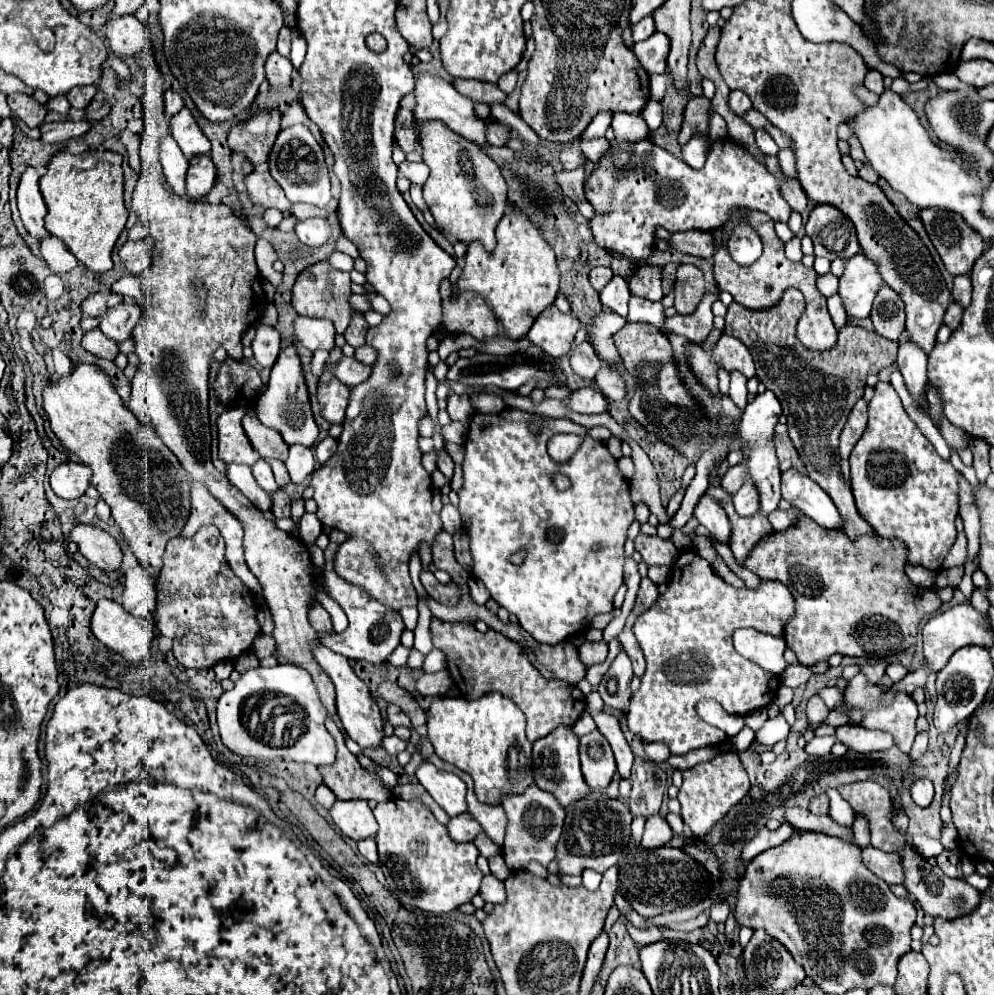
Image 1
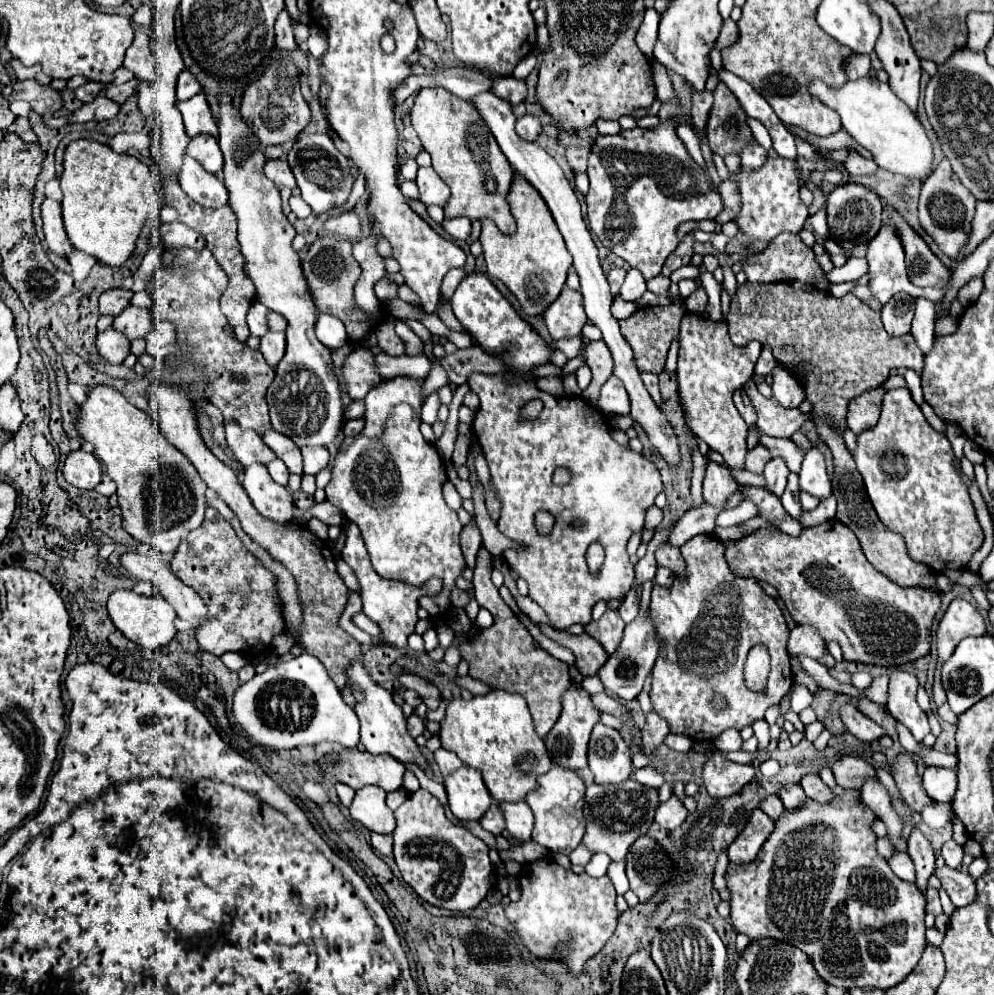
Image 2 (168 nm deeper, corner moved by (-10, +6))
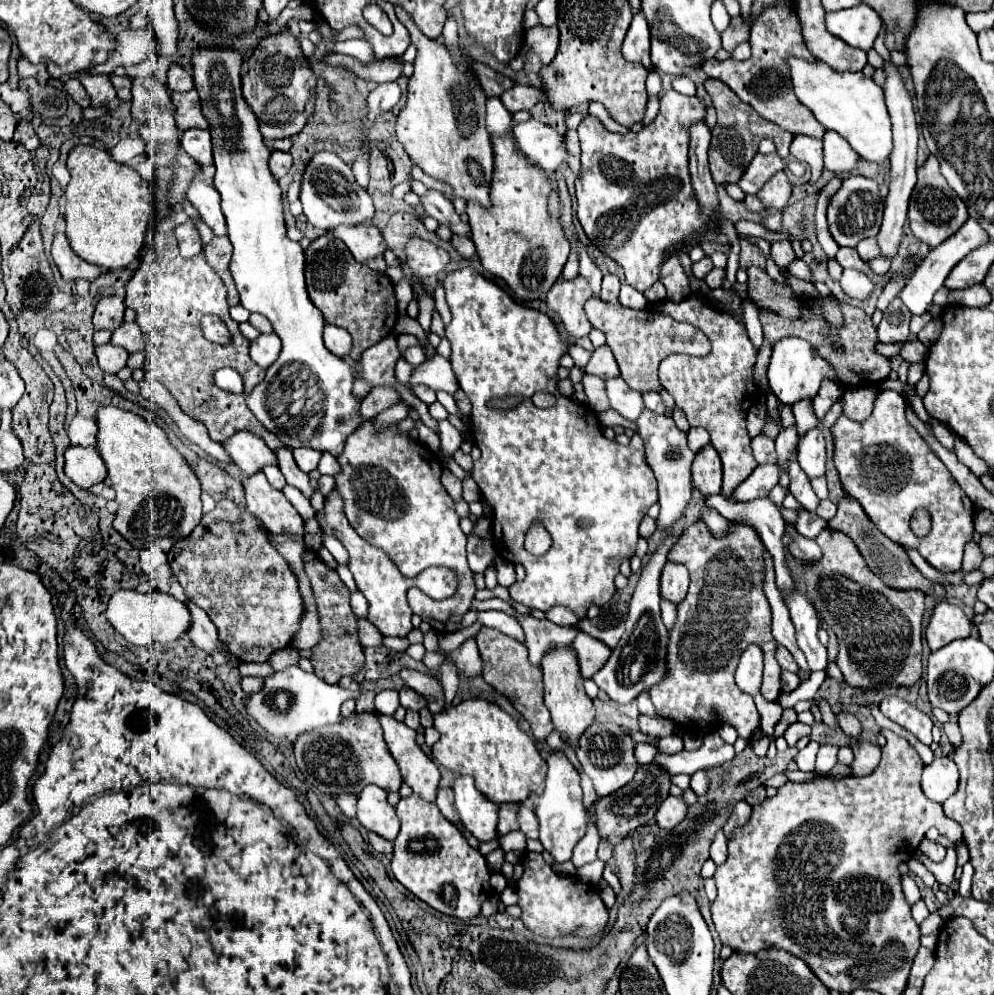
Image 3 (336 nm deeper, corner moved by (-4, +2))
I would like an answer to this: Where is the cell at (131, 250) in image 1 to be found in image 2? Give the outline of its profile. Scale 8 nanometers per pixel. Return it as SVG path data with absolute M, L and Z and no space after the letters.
M175 220L171 224L161 224L157 228L157 232L161 234L161 244L167 246L189 246L193 250L203 250L205 242L203 236L187 226L183 226L183 222Z

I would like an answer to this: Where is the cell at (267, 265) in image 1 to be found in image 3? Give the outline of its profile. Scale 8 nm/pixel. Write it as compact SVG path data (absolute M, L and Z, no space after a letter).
M197 172L193 176L193 180L189 180L187 200L195 206L195 210L203 218L203 222L213 230L213 234L217 234L217 236L227 234L225 218L223 218L221 208L219 208L219 194L213 186L205 184L201 172Z

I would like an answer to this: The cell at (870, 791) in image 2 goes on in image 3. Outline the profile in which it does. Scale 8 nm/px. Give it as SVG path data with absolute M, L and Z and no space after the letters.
M857 742L851 748L853 748L853 754L855 754L855 760L851 764L853 776L857 776L857 778L869 776L881 760L881 748L875 746L875 744L869 744L869 742Z

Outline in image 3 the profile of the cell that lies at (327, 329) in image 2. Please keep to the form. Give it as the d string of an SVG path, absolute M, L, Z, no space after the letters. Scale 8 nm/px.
M325 324L325 330L323 330L323 340L325 340L325 346L331 354L343 358L345 354L349 354L349 346L351 346L351 338L345 330L333 326L333 324Z

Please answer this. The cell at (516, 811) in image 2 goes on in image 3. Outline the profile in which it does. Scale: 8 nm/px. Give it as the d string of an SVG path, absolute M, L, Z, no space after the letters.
M527 804L519 806L519 810L517 810L517 822L519 822L519 830L527 838L537 838L537 816L533 814L533 810Z

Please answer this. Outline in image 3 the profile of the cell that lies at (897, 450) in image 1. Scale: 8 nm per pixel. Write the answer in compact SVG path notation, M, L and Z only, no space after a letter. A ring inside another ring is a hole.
M881 390L877 396L877 404L873 408L873 414L865 422L855 422L845 416L837 418L833 426L833 440L835 440L835 468L839 470L839 478L843 484L843 490L859 500L871 522L893 542L917 550L933 568L949 574L961 570L963 550L965 544L973 540L973 514L975 508L969 502L965 504L965 492L953 482L953 476L945 468L945 464L929 450L923 436L907 422L905 418L907 402L905 398L895 390ZM917 508L925 508L931 514L931 532L925 538L919 538L911 530L911 518Z

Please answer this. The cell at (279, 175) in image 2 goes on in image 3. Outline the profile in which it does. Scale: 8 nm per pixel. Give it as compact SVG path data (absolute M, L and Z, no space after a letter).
M271 150L271 158L269 158L269 170L271 174L279 180L283 178L287 172L289 172L289 166L291 166L291 154L287 152L277 152L277 150Z

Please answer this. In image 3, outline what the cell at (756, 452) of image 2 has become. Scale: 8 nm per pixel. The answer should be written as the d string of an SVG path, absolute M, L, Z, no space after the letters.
M759 434L757 438L753 438L751 442L751 450L753 450L753 458L757 464L773 464L773 458L775 456L775 446L773 446L773 440Z

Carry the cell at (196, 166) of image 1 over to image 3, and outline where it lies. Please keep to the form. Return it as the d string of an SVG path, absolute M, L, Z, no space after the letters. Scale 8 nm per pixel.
M187 130L187 132L183 134L183 138L181 138L181 148L183 148L199 166L209 166L209 164L213 164L209 130Z

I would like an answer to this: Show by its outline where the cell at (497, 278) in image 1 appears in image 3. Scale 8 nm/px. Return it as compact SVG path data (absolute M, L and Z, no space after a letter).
M497 138L493 142L495 152L495 172L491 182L491 210L477 206L477 202L467 202L471 240L475 242L477 256L483 268L501 278L515 298L523 304L545 302L551 286L561 278L563 266L571 254L567 238L553 226L553 218L547 212L549 182L541 178L541 170L525 166L517 154L513 154L513 142Z

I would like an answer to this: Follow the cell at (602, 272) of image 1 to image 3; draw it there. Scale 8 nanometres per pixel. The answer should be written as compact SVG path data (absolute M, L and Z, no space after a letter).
M615 274L603 276L603 288L599 298L605 302L617 302L617 296L619 296L619 278Z

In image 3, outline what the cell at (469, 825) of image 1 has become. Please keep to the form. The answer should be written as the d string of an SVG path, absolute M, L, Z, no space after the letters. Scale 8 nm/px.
M501 804L499 806L499 822L497 822L497 836L503 836L511 830L517 830L517 820L515 820L515 812L517 812L519 804Z

